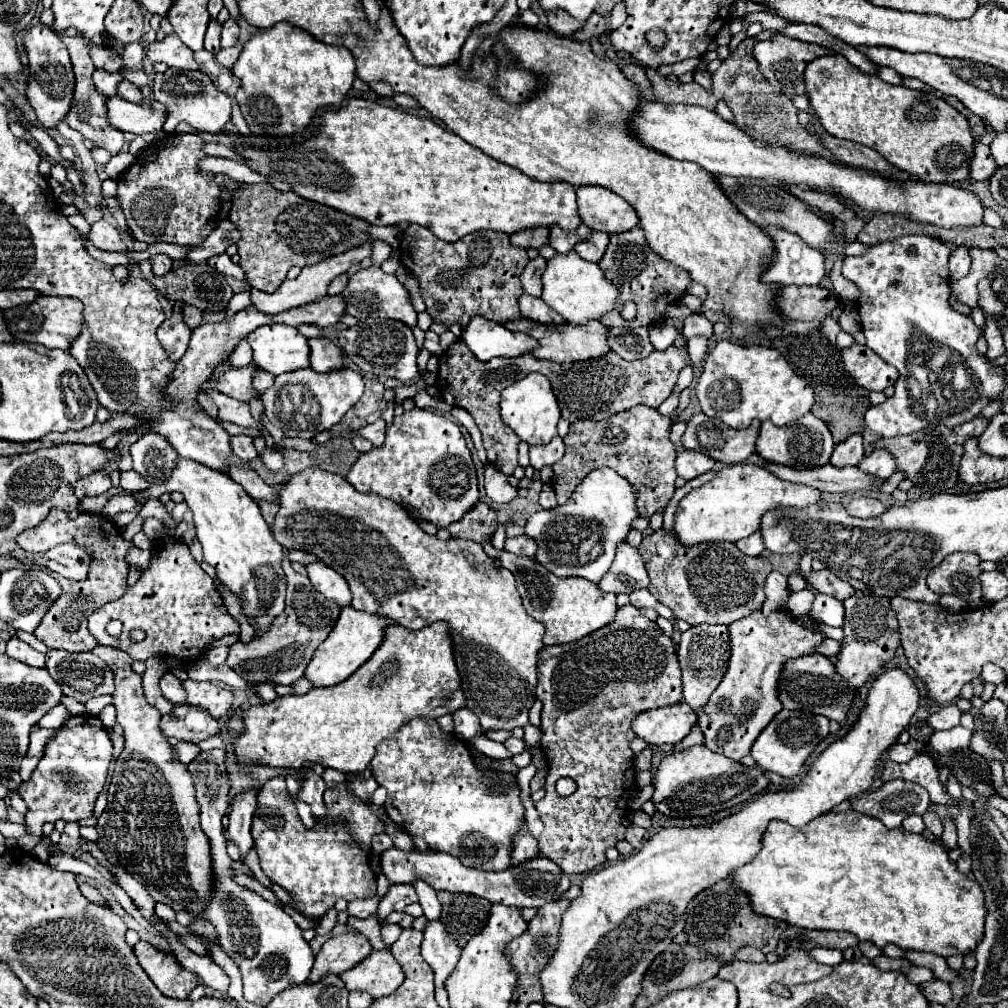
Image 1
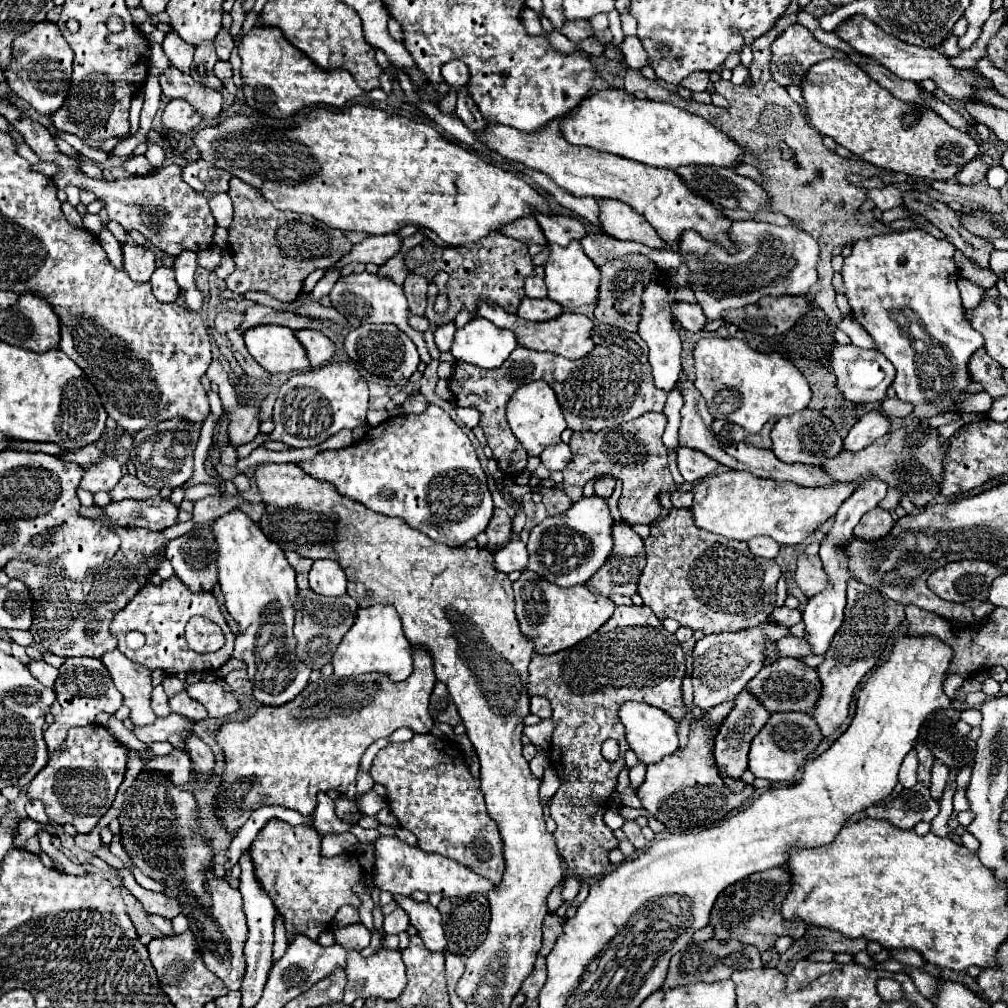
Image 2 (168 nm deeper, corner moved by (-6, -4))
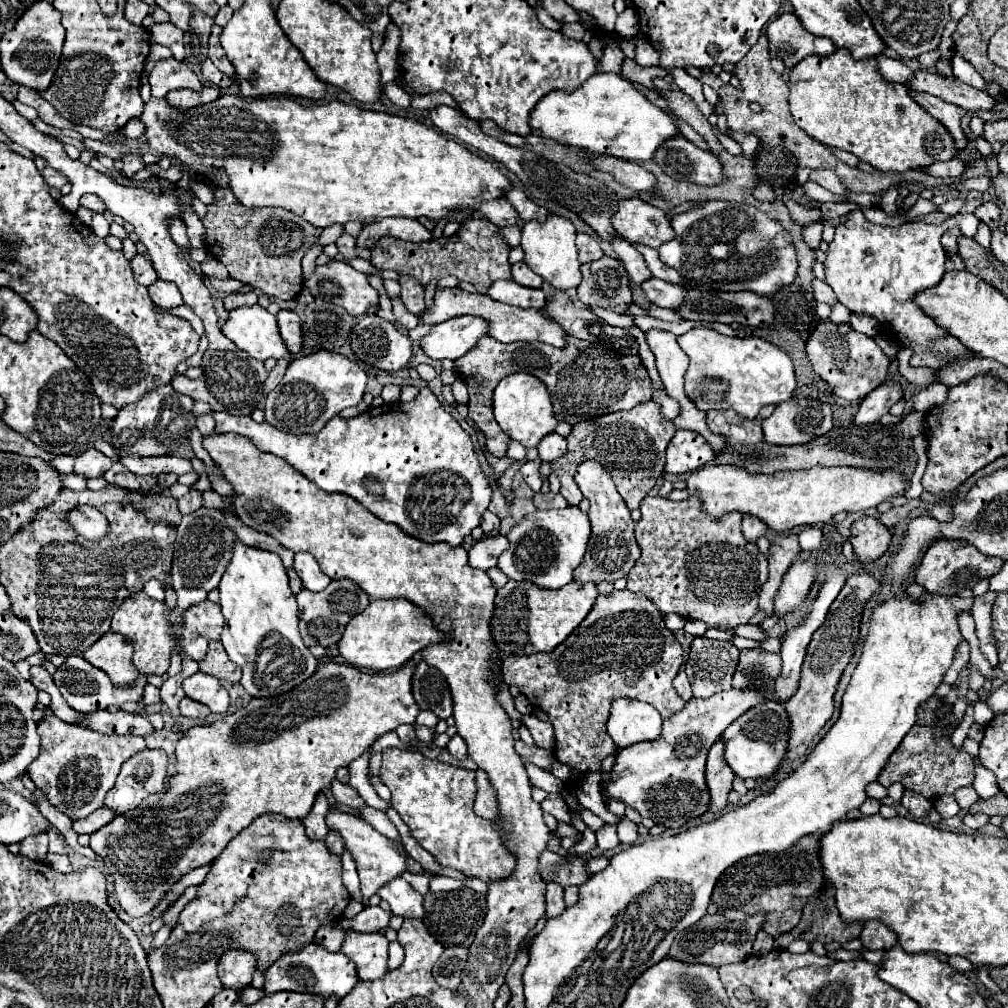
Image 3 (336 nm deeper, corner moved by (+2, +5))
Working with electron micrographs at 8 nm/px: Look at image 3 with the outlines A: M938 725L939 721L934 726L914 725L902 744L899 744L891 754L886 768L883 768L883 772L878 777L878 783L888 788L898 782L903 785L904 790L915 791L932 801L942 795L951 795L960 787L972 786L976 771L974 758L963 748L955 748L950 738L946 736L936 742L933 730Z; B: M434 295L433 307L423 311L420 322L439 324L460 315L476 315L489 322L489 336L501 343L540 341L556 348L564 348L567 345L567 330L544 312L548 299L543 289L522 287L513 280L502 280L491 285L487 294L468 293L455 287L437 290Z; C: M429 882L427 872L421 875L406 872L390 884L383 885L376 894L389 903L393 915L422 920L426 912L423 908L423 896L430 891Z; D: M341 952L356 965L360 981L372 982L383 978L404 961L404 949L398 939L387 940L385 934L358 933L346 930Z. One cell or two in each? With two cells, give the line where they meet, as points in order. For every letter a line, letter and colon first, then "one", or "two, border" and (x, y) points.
A: one
B: two, border (486, 294), (509, 305), (524, 308), (543, 308)
C: two, border (401, 877), (412, 887), (422, 896)
D: two, border (390, 941), (387, 945), (388, 969)

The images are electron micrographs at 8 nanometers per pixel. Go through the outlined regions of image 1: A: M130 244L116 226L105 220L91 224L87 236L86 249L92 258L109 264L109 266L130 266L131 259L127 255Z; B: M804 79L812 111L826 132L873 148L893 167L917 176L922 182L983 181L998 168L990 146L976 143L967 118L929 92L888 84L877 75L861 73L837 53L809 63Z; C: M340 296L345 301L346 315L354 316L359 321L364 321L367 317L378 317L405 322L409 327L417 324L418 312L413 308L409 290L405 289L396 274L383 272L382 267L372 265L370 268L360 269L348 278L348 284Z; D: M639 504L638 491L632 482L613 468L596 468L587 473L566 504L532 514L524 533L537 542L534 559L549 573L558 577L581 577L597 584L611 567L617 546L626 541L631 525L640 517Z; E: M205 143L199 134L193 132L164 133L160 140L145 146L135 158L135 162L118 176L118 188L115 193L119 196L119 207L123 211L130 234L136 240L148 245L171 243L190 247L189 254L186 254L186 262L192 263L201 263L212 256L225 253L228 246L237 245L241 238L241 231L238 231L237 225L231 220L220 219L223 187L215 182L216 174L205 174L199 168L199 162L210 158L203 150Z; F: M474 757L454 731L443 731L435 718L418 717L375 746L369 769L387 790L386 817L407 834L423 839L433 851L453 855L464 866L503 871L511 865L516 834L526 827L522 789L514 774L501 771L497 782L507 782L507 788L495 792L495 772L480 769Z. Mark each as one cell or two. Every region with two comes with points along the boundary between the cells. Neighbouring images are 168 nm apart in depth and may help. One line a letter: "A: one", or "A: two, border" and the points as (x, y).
A: two, border (87, 239), (99, 249), (126, 253)
B: two, border (976, 143), (970, 160), (970, 178)
C: one
D: one
E: two, border (220, 219), (204, 240), (199, 245), (191, 248)
F: one

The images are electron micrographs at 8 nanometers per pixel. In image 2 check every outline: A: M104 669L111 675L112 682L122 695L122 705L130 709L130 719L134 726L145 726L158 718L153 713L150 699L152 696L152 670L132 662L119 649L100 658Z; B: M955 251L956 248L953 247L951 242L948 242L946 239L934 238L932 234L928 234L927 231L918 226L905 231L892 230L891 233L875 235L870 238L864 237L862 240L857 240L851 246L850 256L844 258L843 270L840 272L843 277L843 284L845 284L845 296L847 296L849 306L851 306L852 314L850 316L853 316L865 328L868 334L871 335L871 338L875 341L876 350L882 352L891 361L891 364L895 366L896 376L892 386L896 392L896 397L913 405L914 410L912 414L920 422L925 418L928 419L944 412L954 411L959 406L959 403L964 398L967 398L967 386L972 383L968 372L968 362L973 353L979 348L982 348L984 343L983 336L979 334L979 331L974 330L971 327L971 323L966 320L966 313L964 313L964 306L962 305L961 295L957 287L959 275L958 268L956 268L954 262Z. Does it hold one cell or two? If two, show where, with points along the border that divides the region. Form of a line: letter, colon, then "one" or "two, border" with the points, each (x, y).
A: one
B: one

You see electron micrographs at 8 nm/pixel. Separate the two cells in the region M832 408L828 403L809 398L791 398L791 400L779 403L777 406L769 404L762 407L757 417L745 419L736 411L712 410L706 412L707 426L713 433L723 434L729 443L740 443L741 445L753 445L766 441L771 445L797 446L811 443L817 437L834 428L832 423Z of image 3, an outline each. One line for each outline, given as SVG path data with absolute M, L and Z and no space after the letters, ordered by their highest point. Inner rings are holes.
M791 398L791 400L779 403L773 414L762 422L764 441L771 445L797 446L811 443L817 437L834 428L832 423L832 408L828 403L809 398Z
M772 404L762 407L758 416L750 420L732 409L712 410L706 412L706 422L713 433L723 434L729 443L753 445L764 441L762 422L773 414L775 407Z

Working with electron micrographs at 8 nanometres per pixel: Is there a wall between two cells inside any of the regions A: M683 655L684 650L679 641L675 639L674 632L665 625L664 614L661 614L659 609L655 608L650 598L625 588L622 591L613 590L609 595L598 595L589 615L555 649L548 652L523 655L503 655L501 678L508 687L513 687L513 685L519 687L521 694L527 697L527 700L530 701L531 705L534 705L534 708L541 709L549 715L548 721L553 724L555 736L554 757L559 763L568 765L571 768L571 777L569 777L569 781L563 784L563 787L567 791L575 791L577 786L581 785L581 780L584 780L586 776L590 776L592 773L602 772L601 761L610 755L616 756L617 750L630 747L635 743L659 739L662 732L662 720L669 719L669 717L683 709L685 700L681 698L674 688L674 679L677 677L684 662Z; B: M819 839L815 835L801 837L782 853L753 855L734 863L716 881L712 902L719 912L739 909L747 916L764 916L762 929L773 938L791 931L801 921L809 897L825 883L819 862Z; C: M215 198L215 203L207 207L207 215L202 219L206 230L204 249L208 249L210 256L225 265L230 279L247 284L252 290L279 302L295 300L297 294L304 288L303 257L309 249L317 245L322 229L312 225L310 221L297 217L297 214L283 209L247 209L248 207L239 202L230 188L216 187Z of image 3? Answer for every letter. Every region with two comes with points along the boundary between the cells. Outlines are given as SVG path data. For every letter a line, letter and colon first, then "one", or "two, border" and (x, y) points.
A: two, border (662, 719), (648, 702), (631, 697), (617, 697), (609, 706), (606, 733), (618, 749)
B: one
C: one

